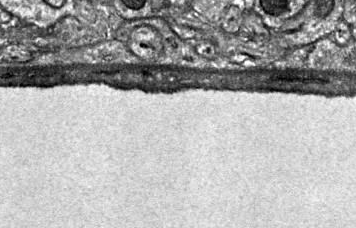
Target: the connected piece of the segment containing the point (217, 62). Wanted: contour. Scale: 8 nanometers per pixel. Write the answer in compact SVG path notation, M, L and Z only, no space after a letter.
M215 25L209 31L209 39L217 47L218 55L212 59L198 60L198 68L245 69L267 66L274 60L286 58L301 60L301 69L304 69L305 52L276 44L273 31L268 40L253 40L242 38L238 33L226 32Z

